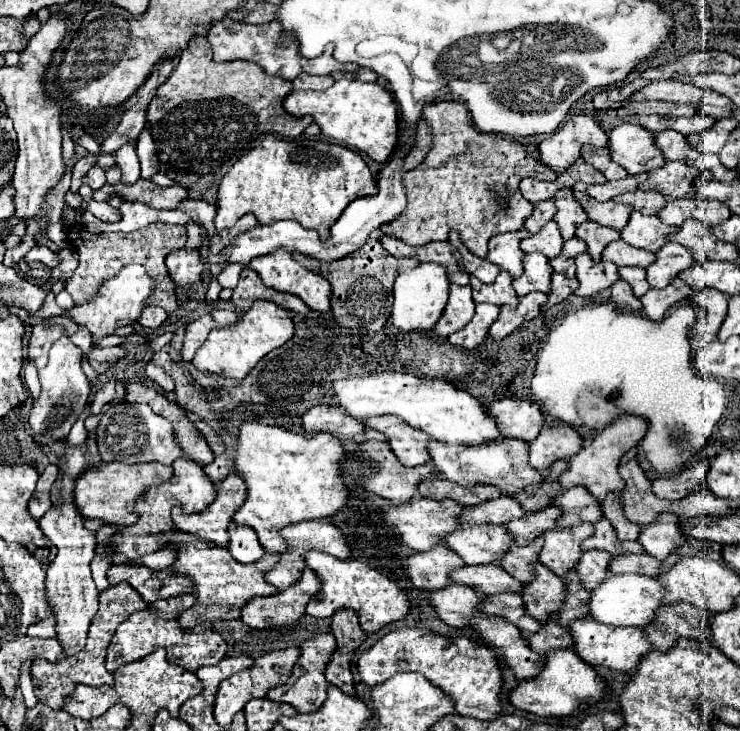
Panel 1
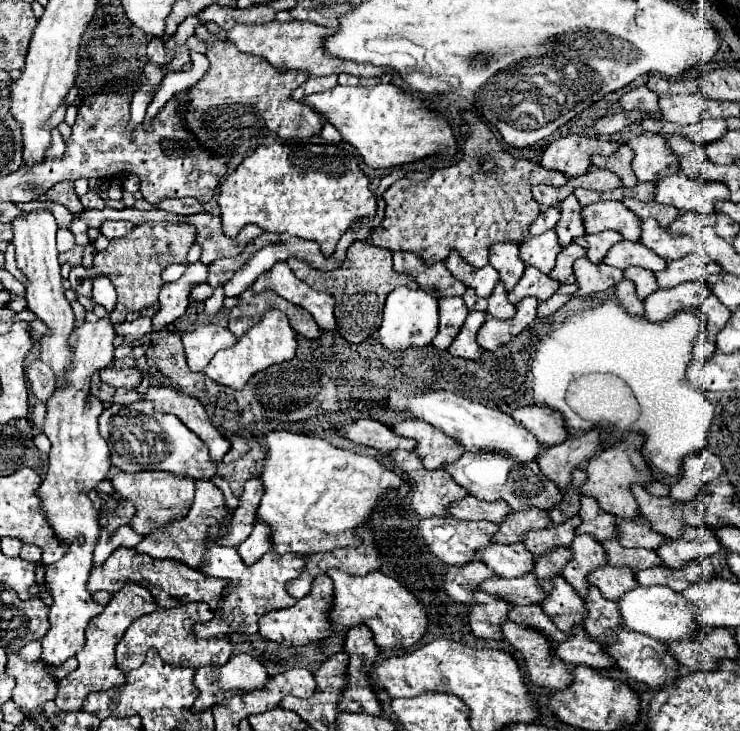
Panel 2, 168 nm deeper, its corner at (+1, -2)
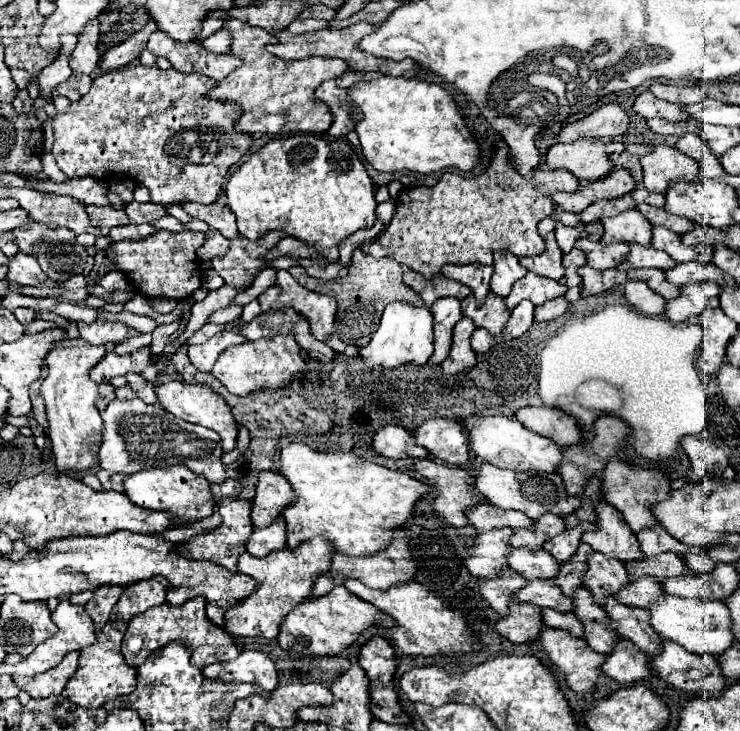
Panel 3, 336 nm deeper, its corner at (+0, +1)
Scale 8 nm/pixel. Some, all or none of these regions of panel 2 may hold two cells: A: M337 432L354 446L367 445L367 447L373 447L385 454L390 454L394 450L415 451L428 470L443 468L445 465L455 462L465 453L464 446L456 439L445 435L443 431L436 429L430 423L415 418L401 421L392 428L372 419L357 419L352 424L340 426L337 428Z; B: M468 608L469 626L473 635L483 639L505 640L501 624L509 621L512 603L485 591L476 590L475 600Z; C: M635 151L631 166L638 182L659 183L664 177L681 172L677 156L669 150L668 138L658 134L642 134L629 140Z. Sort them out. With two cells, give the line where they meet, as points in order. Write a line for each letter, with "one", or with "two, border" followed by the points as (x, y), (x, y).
A: two, border (391, 428), (397, 434), (412, 438), (416, 442), (415, 450)
B: one
C: one

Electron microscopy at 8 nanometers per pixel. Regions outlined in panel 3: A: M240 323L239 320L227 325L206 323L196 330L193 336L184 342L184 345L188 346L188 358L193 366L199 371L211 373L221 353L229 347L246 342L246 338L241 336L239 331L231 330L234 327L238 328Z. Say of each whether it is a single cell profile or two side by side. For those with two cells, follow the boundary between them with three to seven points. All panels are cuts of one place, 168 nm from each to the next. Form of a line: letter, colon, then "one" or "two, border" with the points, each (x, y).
A: two, border (230, 329), (222, 329), (201, 343), (187, 345)

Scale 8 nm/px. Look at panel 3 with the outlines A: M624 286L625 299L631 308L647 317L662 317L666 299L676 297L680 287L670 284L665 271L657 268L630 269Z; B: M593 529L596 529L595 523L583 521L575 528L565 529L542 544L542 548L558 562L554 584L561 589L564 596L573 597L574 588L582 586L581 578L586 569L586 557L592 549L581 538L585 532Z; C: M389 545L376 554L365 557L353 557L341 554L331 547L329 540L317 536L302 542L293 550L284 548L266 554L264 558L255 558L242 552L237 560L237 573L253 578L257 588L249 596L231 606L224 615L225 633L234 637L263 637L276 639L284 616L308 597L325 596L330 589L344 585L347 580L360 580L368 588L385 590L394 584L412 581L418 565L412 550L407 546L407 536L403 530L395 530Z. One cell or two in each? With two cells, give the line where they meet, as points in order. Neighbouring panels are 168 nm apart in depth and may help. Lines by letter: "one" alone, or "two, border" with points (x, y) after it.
A: two, border (628, 279), (642, 279), (655, 292), (666, 298)
B: two, border (581, 540), (572, 555), (558, 563)
C: two, border (336, 551), (331, 555), (329, 568), (319, 573), (313, 579), (312, 596)

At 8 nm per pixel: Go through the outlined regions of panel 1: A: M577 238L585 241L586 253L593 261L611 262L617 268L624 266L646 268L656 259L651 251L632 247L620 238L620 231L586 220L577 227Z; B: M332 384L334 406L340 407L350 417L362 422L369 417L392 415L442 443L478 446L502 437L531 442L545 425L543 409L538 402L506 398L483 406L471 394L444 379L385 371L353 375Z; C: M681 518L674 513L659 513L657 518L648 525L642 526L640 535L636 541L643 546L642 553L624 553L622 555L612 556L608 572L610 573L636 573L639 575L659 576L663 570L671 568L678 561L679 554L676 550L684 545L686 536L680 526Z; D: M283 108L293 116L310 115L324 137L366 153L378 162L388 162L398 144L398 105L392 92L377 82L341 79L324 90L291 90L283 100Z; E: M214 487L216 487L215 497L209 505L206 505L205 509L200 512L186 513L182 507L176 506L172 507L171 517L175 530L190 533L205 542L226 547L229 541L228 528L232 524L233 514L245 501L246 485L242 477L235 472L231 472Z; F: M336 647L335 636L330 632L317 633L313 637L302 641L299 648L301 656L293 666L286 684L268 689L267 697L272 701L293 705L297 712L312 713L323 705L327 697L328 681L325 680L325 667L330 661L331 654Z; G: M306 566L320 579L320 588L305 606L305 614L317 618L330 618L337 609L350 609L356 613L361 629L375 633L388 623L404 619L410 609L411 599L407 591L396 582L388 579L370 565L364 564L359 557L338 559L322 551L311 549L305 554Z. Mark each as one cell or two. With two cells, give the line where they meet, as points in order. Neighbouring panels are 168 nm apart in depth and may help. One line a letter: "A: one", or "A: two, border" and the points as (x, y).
A: two, border (620, 238), (610, 241), (604, 247), (601, 251), (602, 260)
B: two, border (486, 406), (485, 411), (495, 421), (502, 436)
C: two, border (643, 552), (647, 552), (659, 560), (665, 558), (672, 551), (675, 552)
D: one
E: one
F: one
G: one

